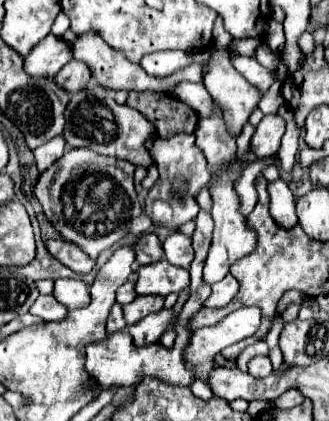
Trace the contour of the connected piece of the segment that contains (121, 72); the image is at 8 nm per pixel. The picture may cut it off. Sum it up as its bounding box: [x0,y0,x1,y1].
[72,32,202,92]

